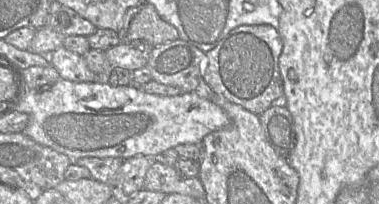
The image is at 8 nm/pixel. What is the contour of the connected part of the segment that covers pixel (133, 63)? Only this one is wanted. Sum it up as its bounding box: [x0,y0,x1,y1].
[105,40,153,71]

